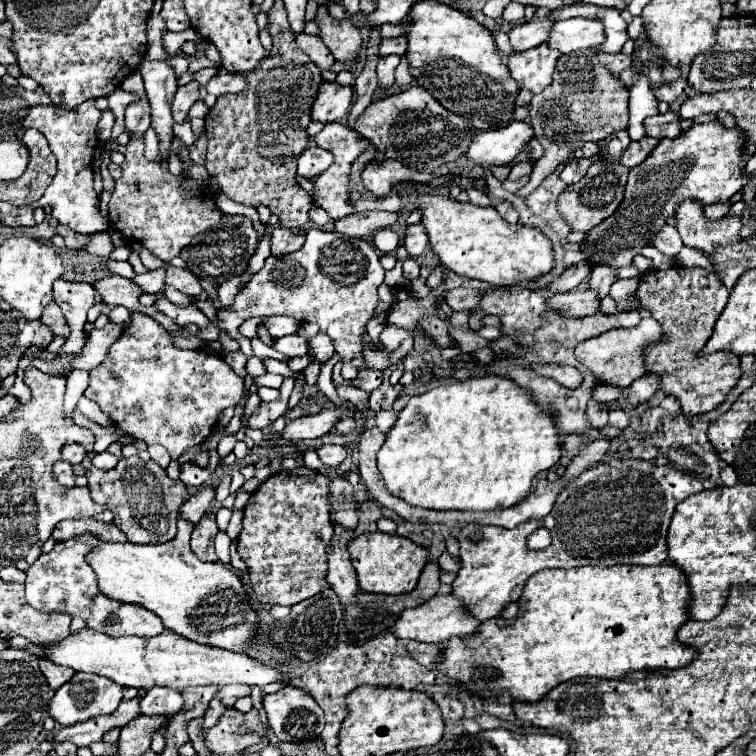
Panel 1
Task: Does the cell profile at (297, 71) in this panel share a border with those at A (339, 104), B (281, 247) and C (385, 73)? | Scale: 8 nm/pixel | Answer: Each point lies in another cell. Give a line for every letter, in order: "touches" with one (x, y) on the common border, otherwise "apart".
A: touches (314, 101)
B: touches (287, 227)
C: apart

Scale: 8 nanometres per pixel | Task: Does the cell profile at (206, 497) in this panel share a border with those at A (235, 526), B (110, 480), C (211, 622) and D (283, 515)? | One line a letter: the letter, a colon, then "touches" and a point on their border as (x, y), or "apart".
A: apart
B: touches (183, 503)
C: touches (187, 520)
D: apart

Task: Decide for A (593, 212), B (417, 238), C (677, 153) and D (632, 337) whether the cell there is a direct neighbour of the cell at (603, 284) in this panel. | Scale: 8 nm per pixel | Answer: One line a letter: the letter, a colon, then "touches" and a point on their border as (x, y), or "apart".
A: apart
B: apart
C: touches (605, 265)
D: apart

